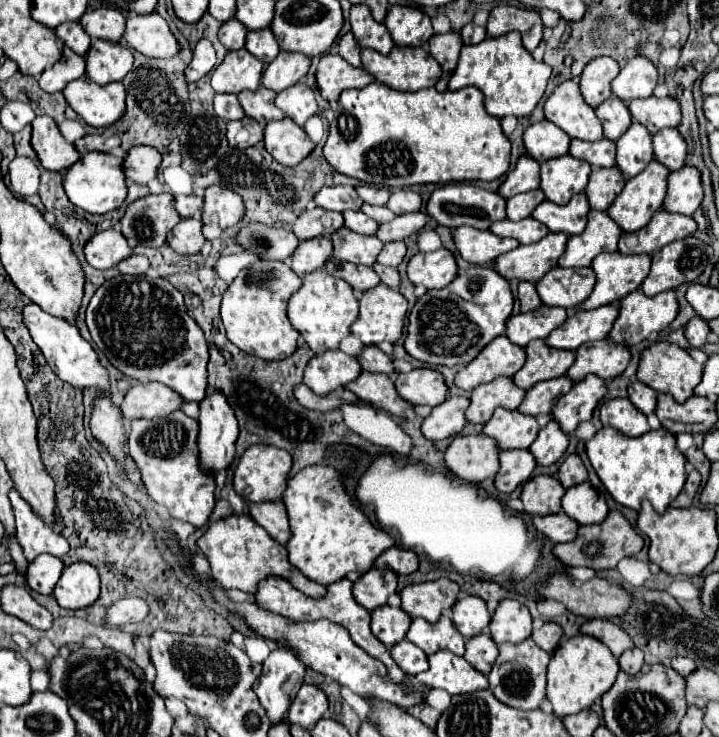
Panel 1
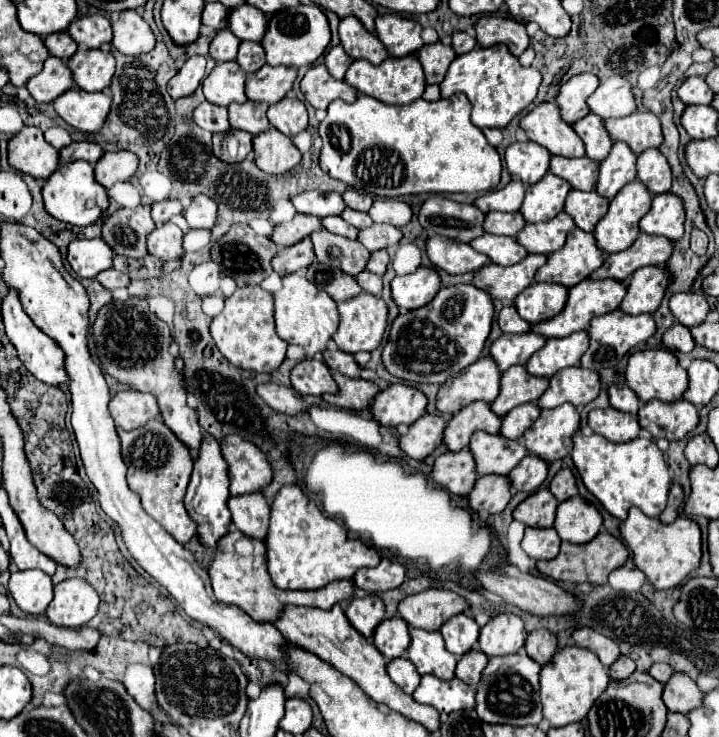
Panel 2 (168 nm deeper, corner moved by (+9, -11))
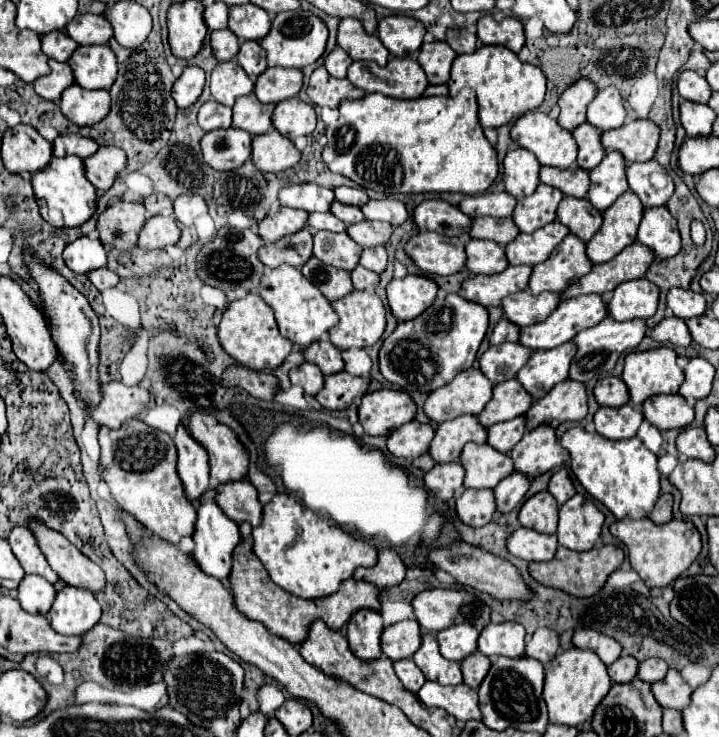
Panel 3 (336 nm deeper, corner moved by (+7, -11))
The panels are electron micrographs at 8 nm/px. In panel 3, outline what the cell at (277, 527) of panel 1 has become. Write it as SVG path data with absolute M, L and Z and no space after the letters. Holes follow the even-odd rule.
M235 480L227 484L219 484L215 488L217 506L237 524L249 522L251 526L259 526L263 516L263 506L257 500L255 486L249 480Z

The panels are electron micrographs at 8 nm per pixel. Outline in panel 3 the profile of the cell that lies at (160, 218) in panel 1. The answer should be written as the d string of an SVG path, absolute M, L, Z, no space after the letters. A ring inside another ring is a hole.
M117 202L115 206L107 206L97 218L99 240L107 250L117 248L127 252L135 248L139 228L143 228L145 218L143 204Z

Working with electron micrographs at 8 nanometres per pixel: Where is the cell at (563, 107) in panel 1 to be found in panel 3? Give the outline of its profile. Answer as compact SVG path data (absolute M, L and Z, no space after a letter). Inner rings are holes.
M529 112L515 120L511 138L533 152L541 166L569 168L575 164L575 140L545 112Z

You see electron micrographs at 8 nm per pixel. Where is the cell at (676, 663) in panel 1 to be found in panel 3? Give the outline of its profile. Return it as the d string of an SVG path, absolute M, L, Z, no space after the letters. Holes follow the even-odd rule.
M647 658L639 664L639 678L643 682L659 682L667 674L667 664L661 658Z

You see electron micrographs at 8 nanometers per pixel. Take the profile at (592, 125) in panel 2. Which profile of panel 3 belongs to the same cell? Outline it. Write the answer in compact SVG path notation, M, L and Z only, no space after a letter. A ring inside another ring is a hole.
M583 122L579 128L573 130L573 138L579 146L579 156L577 156L577 166L583 170L593 170L605 156L601 144L599 144L601 132L597 128L591 128L591 124Z

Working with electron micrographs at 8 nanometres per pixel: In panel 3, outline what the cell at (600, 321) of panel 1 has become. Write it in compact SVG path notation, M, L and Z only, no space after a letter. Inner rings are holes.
M571 342L551 348L551 352L535 352L529 356L527 366L523 366L515 378L533 396L533 400L539 400L547 396L555 384L567 380L567 368L573 356L575 344Z

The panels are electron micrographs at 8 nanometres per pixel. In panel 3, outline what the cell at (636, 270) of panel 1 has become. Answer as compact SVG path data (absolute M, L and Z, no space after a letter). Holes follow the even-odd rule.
M577 296L575 300L567 300L567 304L559 304L547 320L527 326L527 328L521 328L519 344L527 346L531 350L551 350L555 346L561 346L561 344L573 340L573 336L577 332L599 324L605 316L607 316L607 306L601 296Z

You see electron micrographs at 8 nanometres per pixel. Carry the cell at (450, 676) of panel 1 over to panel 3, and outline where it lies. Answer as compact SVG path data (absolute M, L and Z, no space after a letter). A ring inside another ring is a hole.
M425 682L417 696L425 706L443 708L457 720L483 720L477 702L477 690L469 688L467 684L441 686L435 682Z

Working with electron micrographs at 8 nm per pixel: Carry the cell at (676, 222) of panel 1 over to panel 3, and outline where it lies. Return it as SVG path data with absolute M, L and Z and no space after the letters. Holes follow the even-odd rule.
M635 242L635 244L627 246L623 252L619 252L615 258L611 258L611 262L593 266L587 276L583 276L581 280L569 284L559 298L567 300L567 298L581 296L581 294L605 294L605 292L611 292L621 282L643 278L647 268L651 266L653 258L655 256L647 246Z

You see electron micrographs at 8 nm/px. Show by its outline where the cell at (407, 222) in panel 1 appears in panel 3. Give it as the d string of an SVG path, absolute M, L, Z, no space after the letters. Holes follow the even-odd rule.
M363 220L357 224L347 226L347 234L351 240L355 240L359 246L369 248L375 244L385 244L391 236L391 224L387 222L373 222L373 220Z

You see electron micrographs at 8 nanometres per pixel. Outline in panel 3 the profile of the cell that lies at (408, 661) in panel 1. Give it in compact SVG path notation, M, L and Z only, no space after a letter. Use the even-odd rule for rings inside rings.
M405 658L405 660L395 662L393 666L395 666L395 674L397 674L397 678L403 682L403 686L405 686L409 692L417 694L419 688L425 684L425 676L423 676L423 672L417 668L417 664L415 664L411 658Z

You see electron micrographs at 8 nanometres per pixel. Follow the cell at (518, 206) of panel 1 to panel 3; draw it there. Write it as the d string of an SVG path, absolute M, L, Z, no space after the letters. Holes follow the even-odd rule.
M475 218L471 222L471 228L467 232L471 238L481 238L481 240L491 240L497 242L501 246L509 244L519 230L515 230L515 224L511 224L509 218L503 220L495 220L495 218Z

